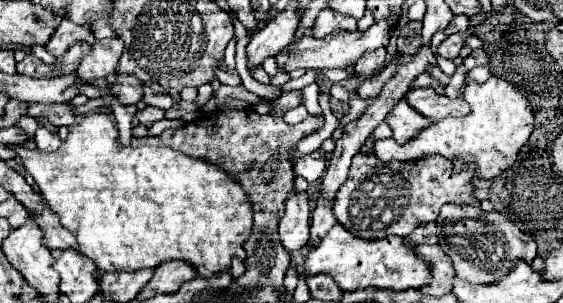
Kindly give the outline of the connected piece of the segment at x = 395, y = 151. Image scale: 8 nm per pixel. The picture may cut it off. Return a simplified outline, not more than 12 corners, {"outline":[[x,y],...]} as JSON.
{"outline":[[468,81],[470,115],[440,119],[382,161],[438,153],[482,179],[516,161],[534,123],[512,83]]}

